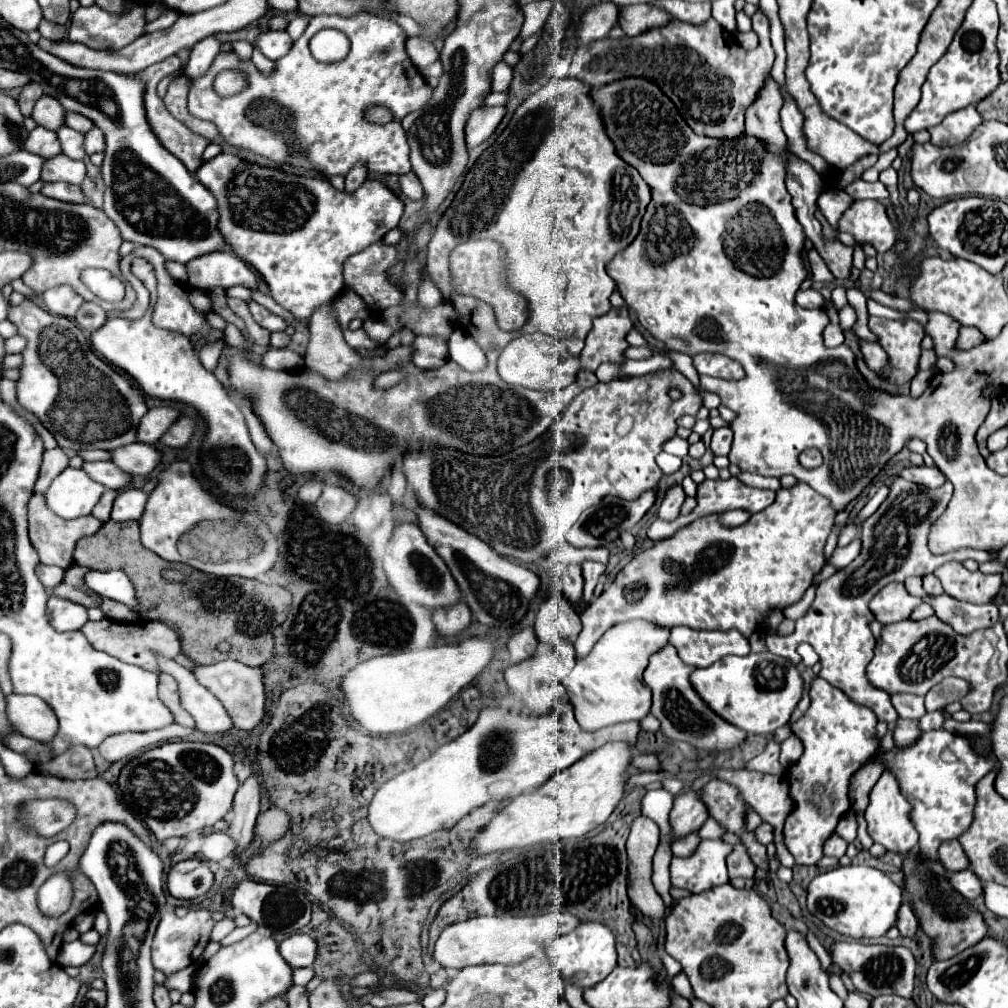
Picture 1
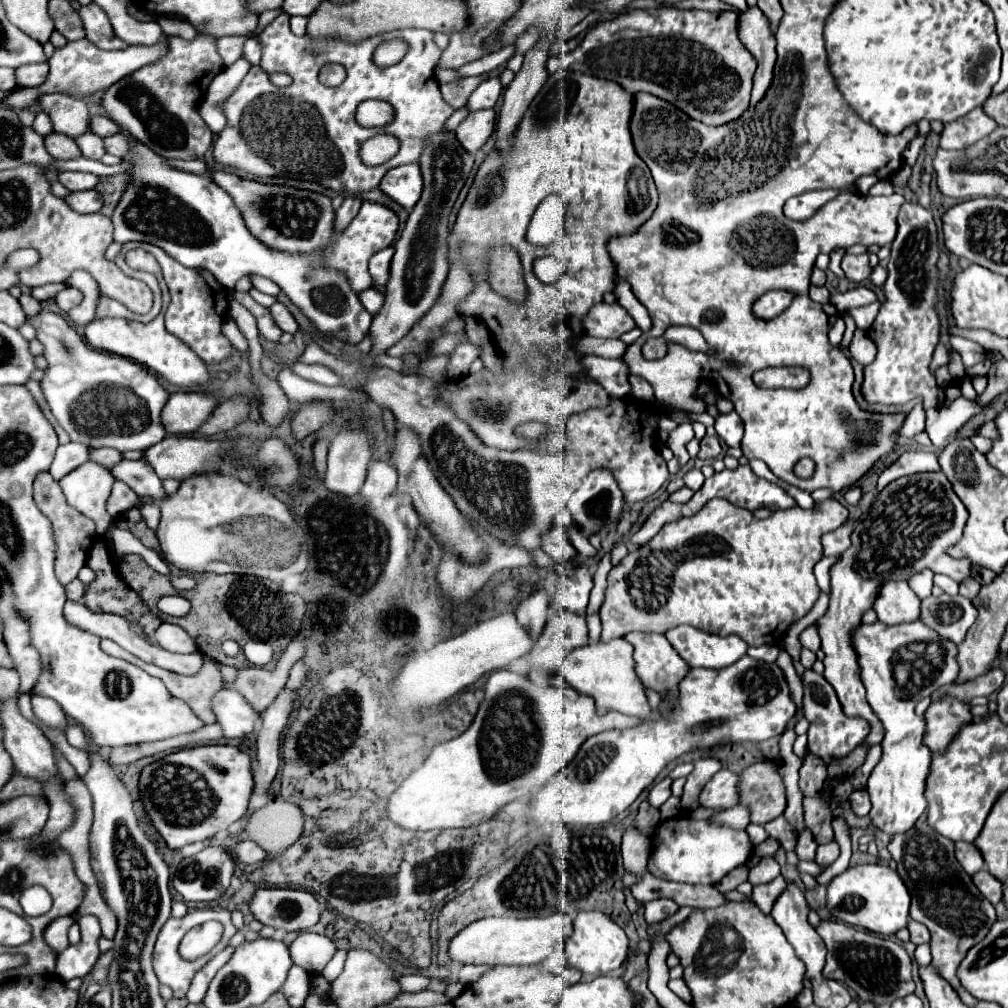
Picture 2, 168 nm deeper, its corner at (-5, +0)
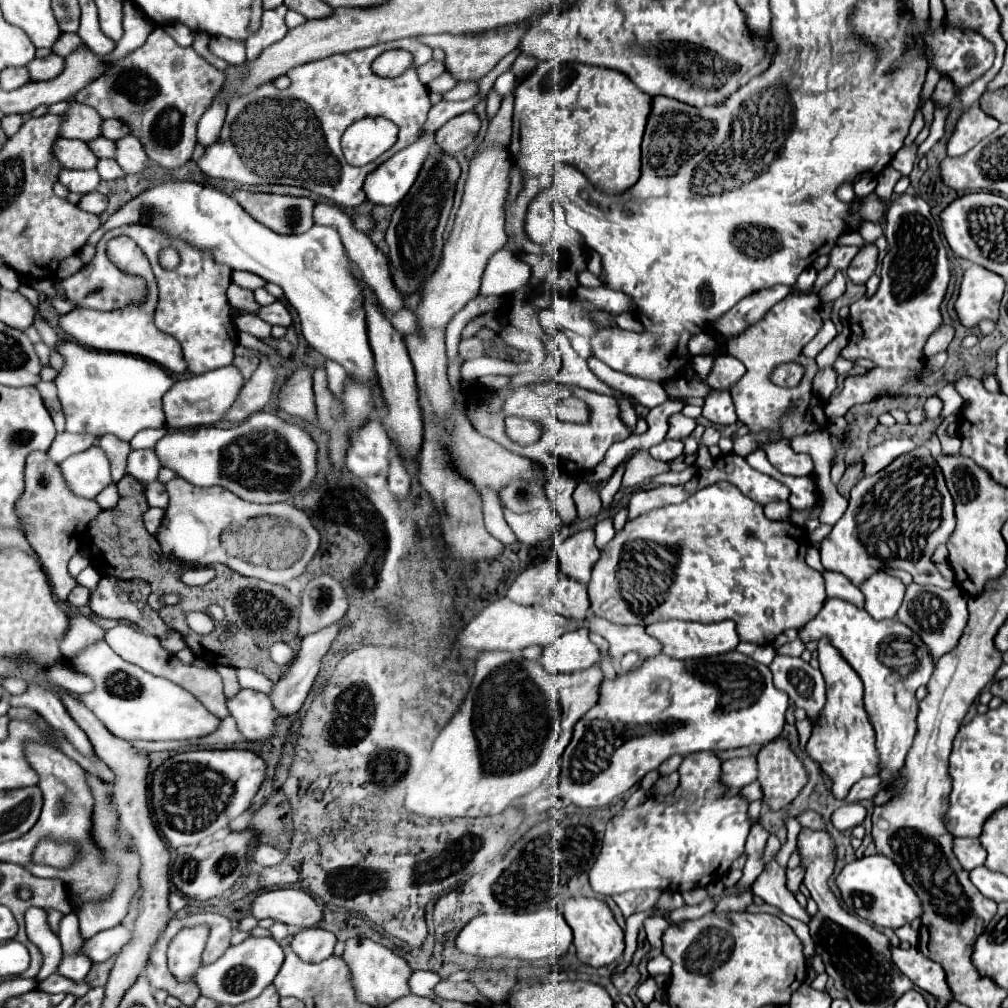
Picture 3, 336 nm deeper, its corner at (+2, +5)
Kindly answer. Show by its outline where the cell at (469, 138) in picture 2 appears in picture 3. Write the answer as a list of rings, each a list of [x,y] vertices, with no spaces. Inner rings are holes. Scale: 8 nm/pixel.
[[[465,112],[461,116],[451,118],[449,122],[445,122],[435,132],[435,144],[439,146],[441,152],[445,152],[449,156],[455,156],[457,152],[467,148],[475,140],[479,128],[481,128],[481,122],[479,122],[477,114]]]

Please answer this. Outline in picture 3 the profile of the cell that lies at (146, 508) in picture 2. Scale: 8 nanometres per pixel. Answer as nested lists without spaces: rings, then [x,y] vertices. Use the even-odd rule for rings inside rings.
[[[149,508],[149,510],[145,512],[145,528],[147,528],[149,534],[153,534],[153,536],[157,534],[163,516],[165,516],[165,510],[163,510],[163,508]]]

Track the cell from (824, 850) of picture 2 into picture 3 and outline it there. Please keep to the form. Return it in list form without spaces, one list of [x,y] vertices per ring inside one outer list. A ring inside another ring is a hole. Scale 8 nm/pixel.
[[[797,866],[793,870],[787,870],[787,888],[789,888],[791,894],[797,894],[799,892],[801,880],[803,880],[803,868],[801,866]]]

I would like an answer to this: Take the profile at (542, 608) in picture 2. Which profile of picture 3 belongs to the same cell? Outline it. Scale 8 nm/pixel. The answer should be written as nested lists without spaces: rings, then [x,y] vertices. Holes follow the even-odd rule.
[[[553,552],[541,564],[531,566],[525,572],[521,572],[515,578],[515,582],[511,584],[507,596],[513,598],[515,602],[521,602],[521,604],[537,604],[545,596],[551,594],[551,590],[557,582],[557,574],[559,574],[559,562]]]

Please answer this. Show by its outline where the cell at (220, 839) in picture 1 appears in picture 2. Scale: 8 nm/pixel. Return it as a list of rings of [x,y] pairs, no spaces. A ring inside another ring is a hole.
[[[240,841],[230,849],[232,857],[238,859],[240,863],[246,865],[254,865],[254,863],[262,863],[266,859],[266,851],[262,851],[258,845],[254,845],[252,841]]]

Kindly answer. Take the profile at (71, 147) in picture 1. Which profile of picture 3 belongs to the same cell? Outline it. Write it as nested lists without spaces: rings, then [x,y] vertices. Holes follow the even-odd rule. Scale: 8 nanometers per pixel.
[[[97,138],[97,142],[89,142],[89,146],[97,154],[97,158],[115,160],[115,142],[111,142],[107,138]]]

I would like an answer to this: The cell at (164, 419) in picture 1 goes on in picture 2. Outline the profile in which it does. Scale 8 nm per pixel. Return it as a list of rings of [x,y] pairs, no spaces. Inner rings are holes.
[[[174,393],[162,409],[160,421],[170,435],[194,433],[216,407],[216,399],[206,393]]]

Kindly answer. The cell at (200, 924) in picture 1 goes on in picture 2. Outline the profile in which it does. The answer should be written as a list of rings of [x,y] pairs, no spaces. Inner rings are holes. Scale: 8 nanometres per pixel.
[[[194,909],[194,911],[190,911],[188,915],[184,915],[182,919],[174,919],[174,917],[170,917],[170,919],[164,923],[164,927],[162,927],[160,935],[158,935],[156,947],[154,947],[154,971],[156,971],[158,979],[160,979],[160,983],[168,985],[168,987],[174,991],[175,998],[184,998],[186,991],[188,991],[188,987],[190,987],[190,981],[192,981],[194,973],[196,973],[204,963],[208,963],[208,959],[212,959],[218,951],[222,951],[222,949],[226,947],[228,939],[230,939],[234,933],[236,933],[236,927],[232,925],[232,921],[230,921],[230,911],[226,911],[226,909],[220,909],[220,911],[216,911],[216,909]],[[206,921],[218,921],[218,923],[224,925],[222,939],[220,939],[218,945],[216,945],[210,953],[206,953],[204,957],[200,957],[200,959],[196,959],[196,961],[186,961],[184,957],[180,957],[180,953],[178,953],[178,945],[180,945],[182,937],[184,937],[192,927],[202,925],[202,923],[206,923]]]

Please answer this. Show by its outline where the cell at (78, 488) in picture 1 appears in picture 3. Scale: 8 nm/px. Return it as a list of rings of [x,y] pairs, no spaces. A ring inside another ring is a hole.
[[[91,446],[89,450],[63,460],[61,472],[69,482],[69,488],[83,498],[95,498],[103,488],[113,482],[109,460],[99,446]]]

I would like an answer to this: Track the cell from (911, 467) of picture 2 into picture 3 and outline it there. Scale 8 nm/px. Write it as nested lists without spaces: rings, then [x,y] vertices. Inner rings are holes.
[[[895,438],[895,440],[885,440],[873,448],[869,448],[863,454],[863,472],[875,474],[877,470],[885,468],[893,458],[897,458],[897,454],[905,454],[909,450],[913,450],[915,444],[909,438]]]

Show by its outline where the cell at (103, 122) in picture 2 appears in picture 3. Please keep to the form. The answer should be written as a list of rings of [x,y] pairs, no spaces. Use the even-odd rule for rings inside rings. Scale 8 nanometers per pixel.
[[[105,120],[103,130],[105,130],[105,134],[103,134],[103,136],[105,136],[105,138],[109,138],[109,140],[113,140],[113,142],[121,140],[121,136],[131,134],[131,130],[129,130],[123,122],[119,122],[119,120]]]

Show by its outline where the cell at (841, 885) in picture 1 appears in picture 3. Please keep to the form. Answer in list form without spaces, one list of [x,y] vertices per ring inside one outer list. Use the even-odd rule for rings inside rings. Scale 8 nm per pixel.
[[[885,854],[863,856],[863,858],[847,864],[841,870],[841,874],[837,876],[837,886],[841,890],[843,904],[849,912],[853,912],[859,918],[863,918],[875,926],[881,926],[881,928],[897,930],[905,924],[911,924],[915,918],[919,918],[923,914],[917,892],[905,880],[905,876],[901,874],[901,868]]]

